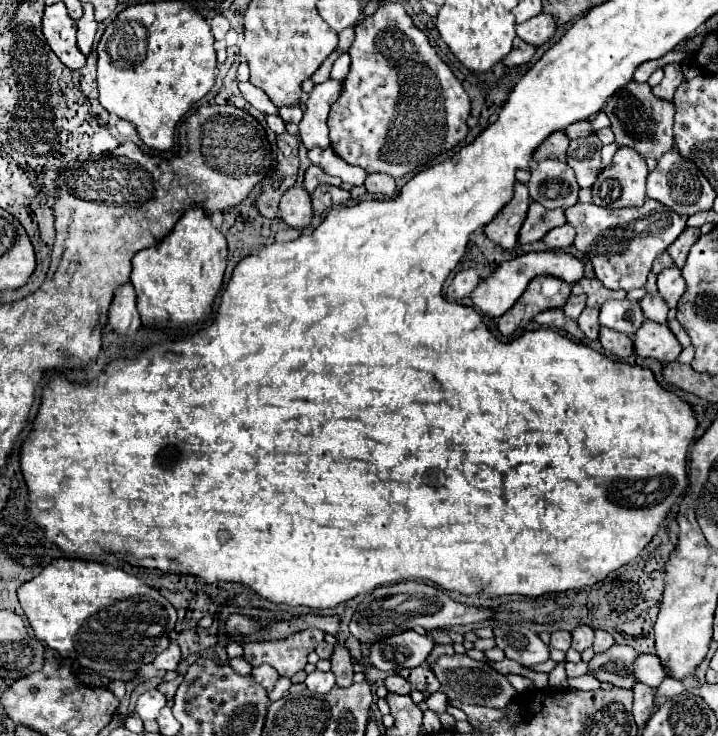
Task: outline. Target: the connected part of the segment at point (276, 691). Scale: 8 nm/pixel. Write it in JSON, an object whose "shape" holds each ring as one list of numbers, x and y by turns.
{"shape":[[280,677,278,679,278,685,274,685,274,689,269,693,270,701,276,701,282,698,289,688,291,687,292,683,290,683,290,679,287,677]]}

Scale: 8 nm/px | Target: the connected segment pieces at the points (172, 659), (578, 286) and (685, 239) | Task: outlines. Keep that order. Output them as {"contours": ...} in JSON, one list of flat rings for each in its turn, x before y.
{"contours":[[[172,643,166,651,162,651,162,653,154,659,152,665,154,665,158,671,176,671,178,663,180,663,180,647,178,647,176,643]],[[580,279,578,283,572,285,572,293,574,295,580,295,580,293,586,293,586,305,588,307,600,307,604,301,608,299,624,299,626,297,626,291,610,291,602,285,602,281,598,279]],[[688,227,672,245,670,249,666,249,670,253,670,257,674,259,676,267,684,267,684,261,688,257,690,247,696,243,696,239,700,237,700,229,698,227]]]}

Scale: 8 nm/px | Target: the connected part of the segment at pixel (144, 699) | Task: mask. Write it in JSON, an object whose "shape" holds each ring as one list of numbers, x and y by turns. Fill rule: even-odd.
{"shape":[[150,689,138,697,136,713,140,715,140,719,156,719,164,705,166,705,166,697,158,689]]}

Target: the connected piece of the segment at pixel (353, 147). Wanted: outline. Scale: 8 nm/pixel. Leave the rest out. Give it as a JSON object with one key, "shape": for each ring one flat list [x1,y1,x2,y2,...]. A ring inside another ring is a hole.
{"shape":[[382,3,380,9,360,21,350,47,350,73,342,83,342,93,330,109,330,145,346,163,362,167,366,173,388,173,394,179,432,165,432,161,460,141,468,133,466,119,470,115,470,99,452,69,438,57,428,37,412,23,402,3]]}

